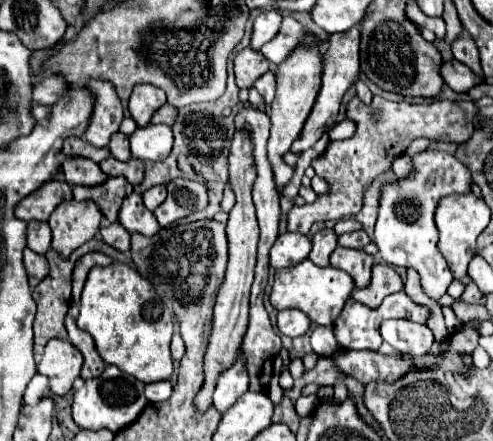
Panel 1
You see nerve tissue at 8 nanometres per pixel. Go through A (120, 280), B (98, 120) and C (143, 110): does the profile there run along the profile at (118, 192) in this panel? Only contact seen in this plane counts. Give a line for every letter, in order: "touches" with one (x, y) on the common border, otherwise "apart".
A: apart
B: apart
C: apart

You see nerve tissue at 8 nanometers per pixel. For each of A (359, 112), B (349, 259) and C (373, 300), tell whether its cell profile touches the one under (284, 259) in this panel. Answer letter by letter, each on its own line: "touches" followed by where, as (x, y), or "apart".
A: touches (297, 232)
B: apart
C: apart

